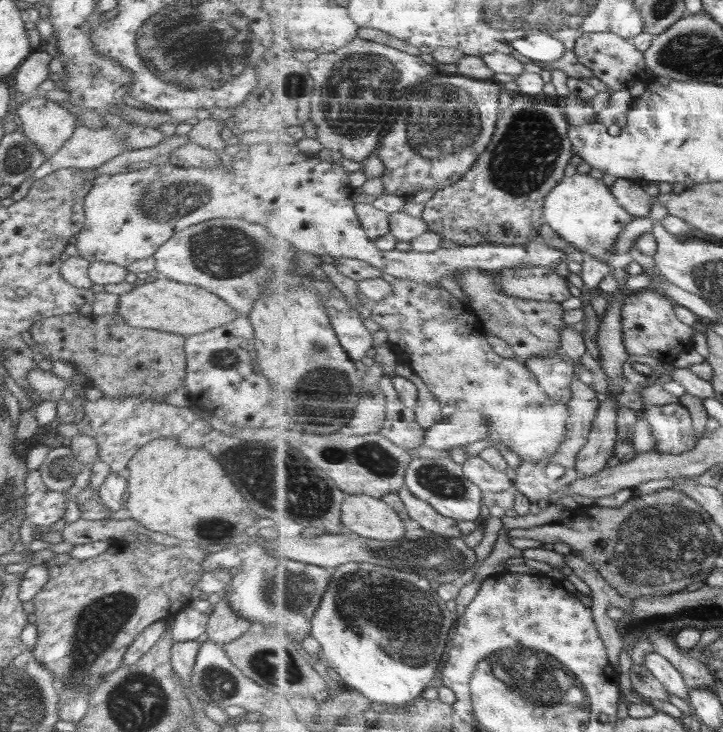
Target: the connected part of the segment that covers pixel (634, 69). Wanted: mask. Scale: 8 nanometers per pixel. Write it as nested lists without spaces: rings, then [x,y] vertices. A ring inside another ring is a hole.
[[[615,32],[584,34],[578,40],[576,53],[580,58],[580,62],[592,68],[595,77],[606,82],[613,89],[613,92],[631,90],[636,84],[651,80],[645,71],[647,67],[645,52],[638,50],[632,40]]]

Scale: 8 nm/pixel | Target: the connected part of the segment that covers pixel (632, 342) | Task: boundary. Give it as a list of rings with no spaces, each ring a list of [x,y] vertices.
[[[651,288],[634,292],[624,304],[624,339],[629,353],[636,355],[662,354],[664,360],[678,358],[678,354],[694,350],[696,328],[682,322],[676,312],[677,303],[664,292]]]

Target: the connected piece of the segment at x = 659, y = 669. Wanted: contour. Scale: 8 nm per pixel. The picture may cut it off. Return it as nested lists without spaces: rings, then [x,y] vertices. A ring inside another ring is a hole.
[[[656,649],[645,657],[645,666],[658,678],[670,693],[692,702],[690,686],[685,682],[680,670],[666,656]]]

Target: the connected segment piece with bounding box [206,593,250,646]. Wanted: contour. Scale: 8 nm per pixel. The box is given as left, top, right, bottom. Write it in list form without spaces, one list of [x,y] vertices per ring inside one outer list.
[[[222,593],[222,600],[213,606],[213,610],[207,618],[206,636],[212,642],[222,646],[240,638],[244,632],[249,630],[250,622],[232,612]]]

